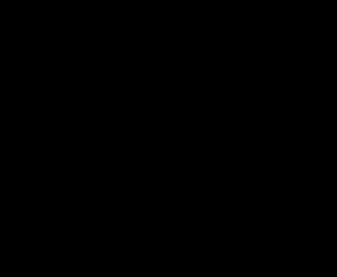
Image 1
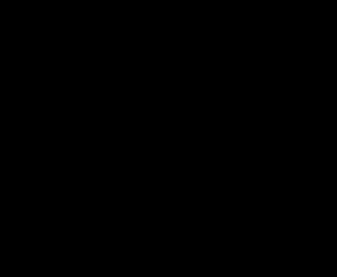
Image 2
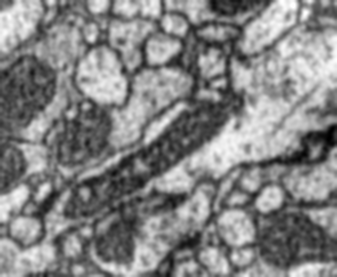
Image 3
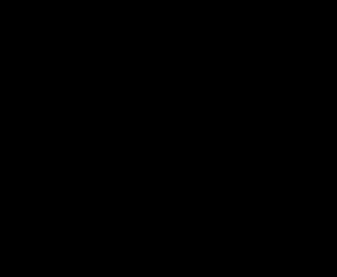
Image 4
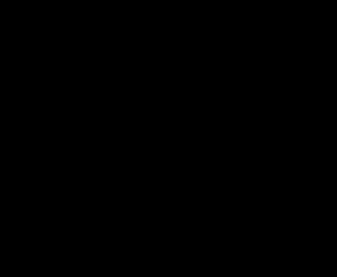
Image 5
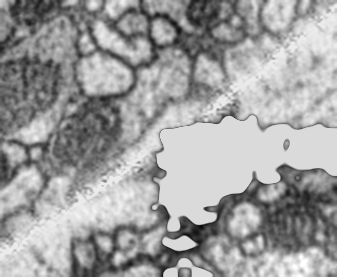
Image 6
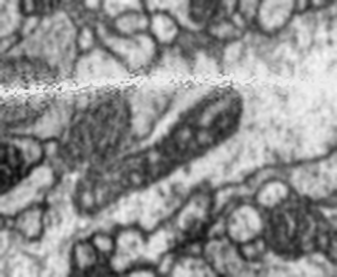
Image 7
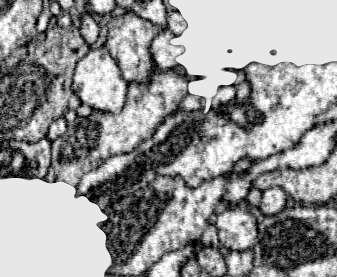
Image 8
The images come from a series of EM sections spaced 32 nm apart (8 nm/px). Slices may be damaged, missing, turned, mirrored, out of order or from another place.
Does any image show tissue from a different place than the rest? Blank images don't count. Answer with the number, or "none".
none

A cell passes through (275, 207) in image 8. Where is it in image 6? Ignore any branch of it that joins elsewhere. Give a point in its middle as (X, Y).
(273, 189)

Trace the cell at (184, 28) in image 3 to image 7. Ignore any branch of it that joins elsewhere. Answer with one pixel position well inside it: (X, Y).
(165, 29)

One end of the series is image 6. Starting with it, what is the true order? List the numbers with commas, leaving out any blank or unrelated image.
6, 7, 3, 8

